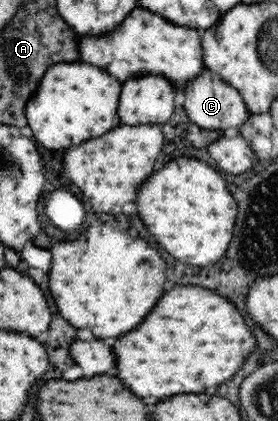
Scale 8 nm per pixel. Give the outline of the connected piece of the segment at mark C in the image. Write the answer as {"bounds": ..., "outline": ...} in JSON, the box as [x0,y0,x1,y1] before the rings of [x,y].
{"bounds":[183,68,252,133],"outline":[[[207,68],[199,76],[195,76],[183,90],[185,95],[183,108],[188,117],[201,128],[223,130],[225,133],[236,133],[239,126],[245,124],[247,118],[252,114],[247,109],[247,103],[243,101],[241,93],[227,84],[218,74]]]}

